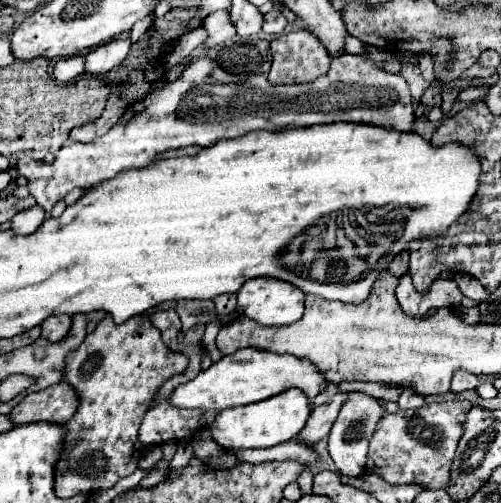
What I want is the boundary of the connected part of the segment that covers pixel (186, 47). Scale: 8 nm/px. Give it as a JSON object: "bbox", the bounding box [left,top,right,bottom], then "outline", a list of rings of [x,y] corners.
{"bbox":[166,28,206,66],"outline":[[[196,28],[194,32],[186,34],[186,38],[174,48],[174,52],[166,58],[166,64],[168,66],[178,66],[184,58],[188,58],[188,54],[206,38],[206,32],[202,28]]]}

